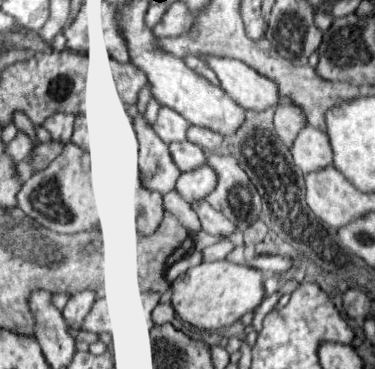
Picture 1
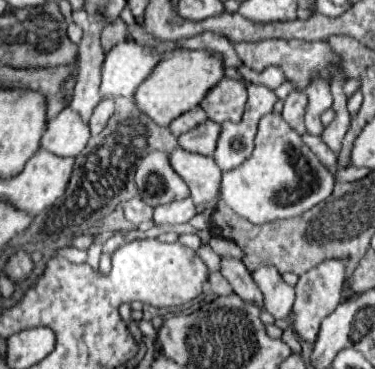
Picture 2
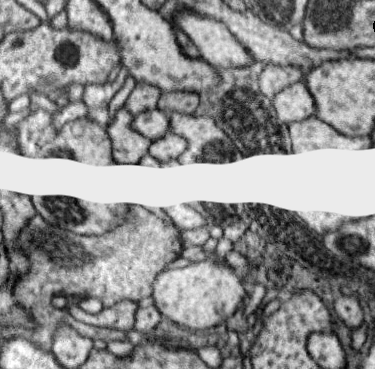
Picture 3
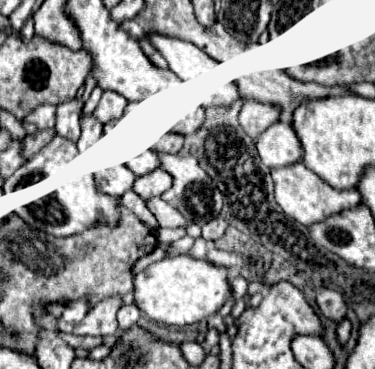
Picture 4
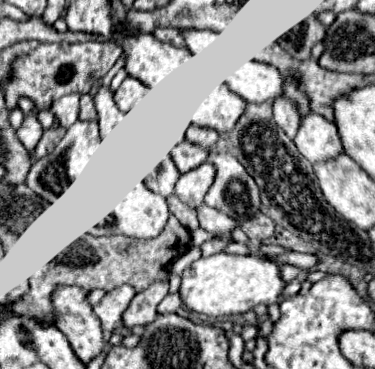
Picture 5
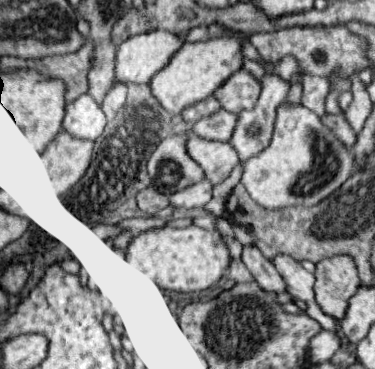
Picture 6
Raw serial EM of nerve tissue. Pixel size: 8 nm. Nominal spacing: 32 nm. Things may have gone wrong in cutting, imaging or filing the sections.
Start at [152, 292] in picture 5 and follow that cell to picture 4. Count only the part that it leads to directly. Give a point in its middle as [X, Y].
[103, 321]

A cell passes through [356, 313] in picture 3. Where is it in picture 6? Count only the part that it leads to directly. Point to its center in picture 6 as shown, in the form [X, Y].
[13, 278]

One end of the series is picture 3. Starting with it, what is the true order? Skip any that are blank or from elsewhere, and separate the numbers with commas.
3, 4, 1, 5, 6, 2

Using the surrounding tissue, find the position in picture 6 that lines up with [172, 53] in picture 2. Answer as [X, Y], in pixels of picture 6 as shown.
[184, 42]

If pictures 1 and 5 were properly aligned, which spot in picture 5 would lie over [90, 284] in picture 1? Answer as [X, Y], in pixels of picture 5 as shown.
[126, 282]

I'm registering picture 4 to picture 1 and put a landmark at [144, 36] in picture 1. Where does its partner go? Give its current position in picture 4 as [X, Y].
[102, 19]

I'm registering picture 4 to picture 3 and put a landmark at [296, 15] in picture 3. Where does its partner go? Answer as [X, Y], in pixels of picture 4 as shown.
[262, 23]

